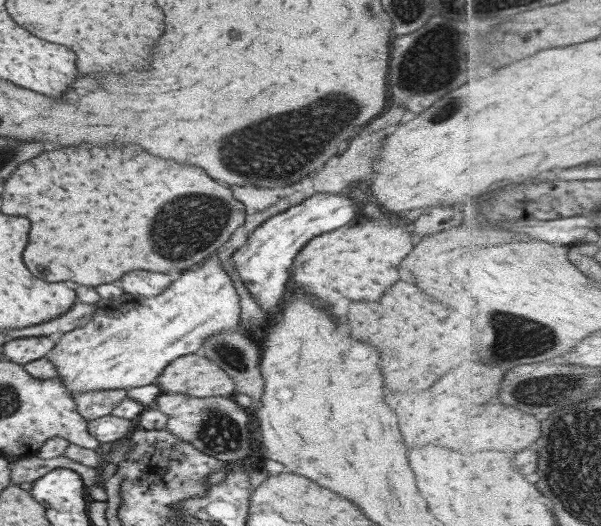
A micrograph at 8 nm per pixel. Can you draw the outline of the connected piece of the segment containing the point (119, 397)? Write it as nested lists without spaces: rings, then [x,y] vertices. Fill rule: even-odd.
[[[125,389],[96,390],[82,393],[73,393],[77,414],[86,421],[110,415],[112,408],[126,398]]]

